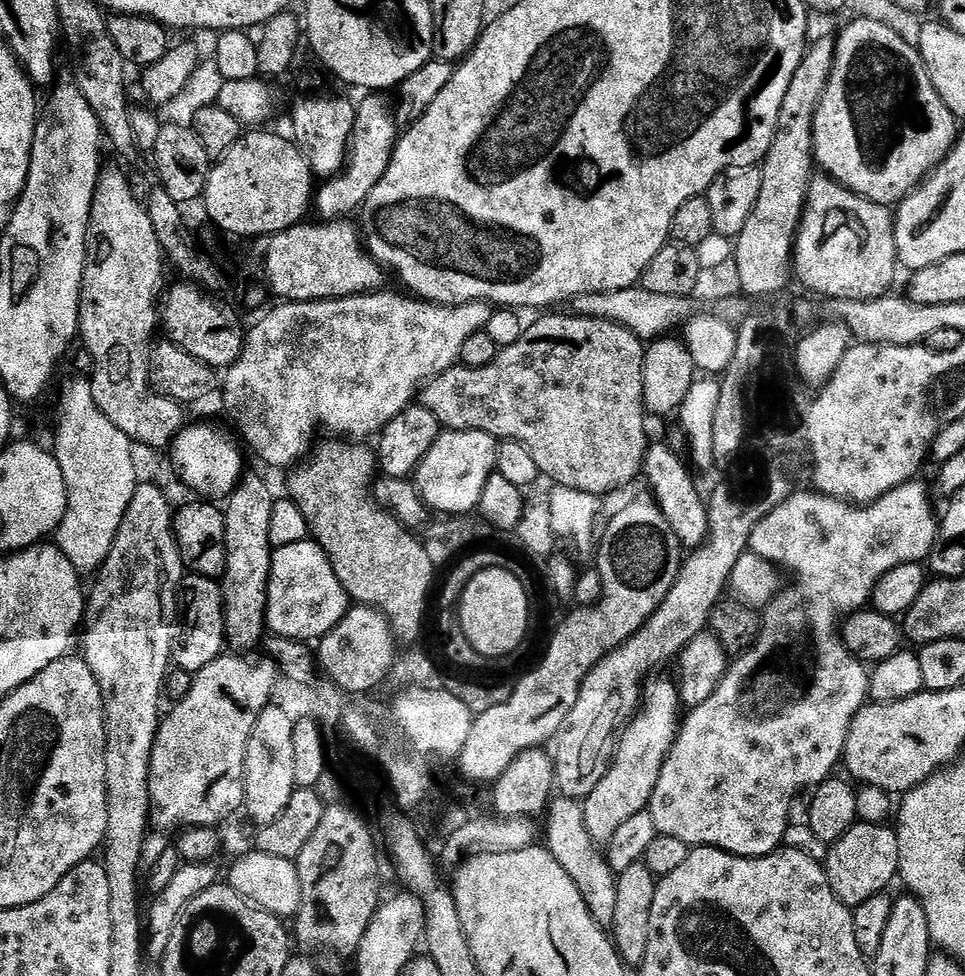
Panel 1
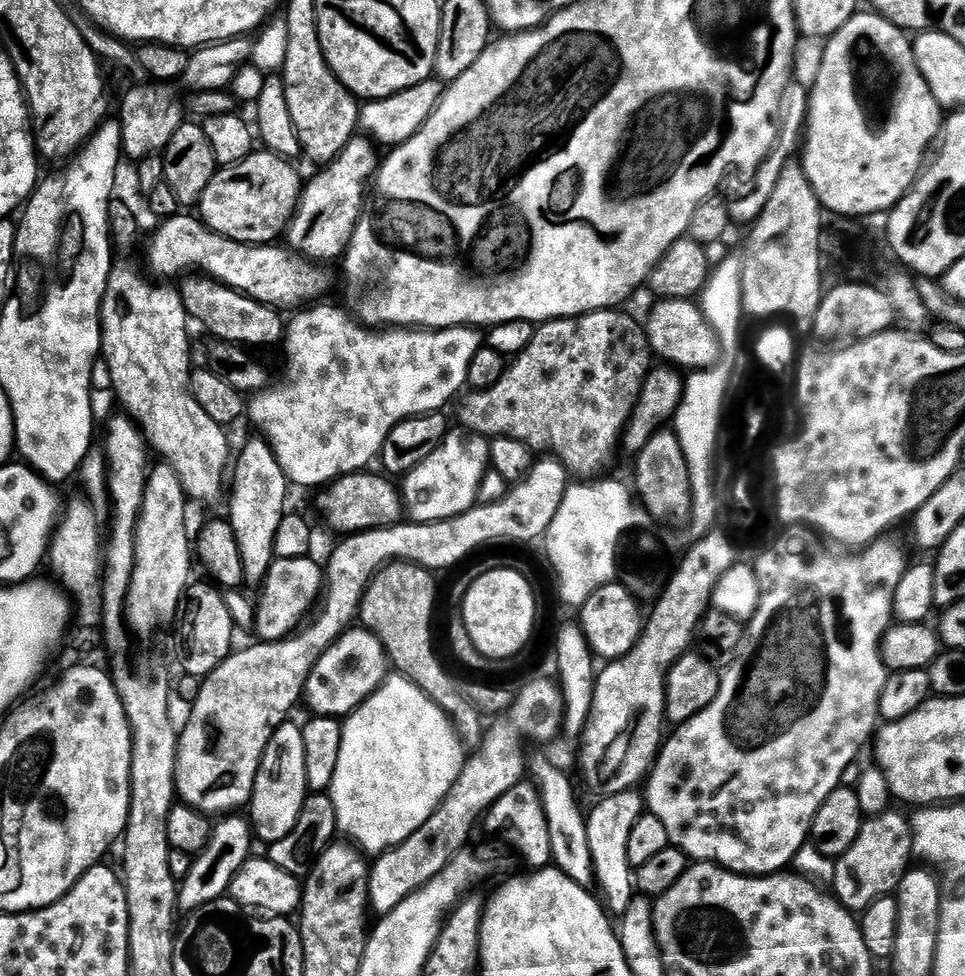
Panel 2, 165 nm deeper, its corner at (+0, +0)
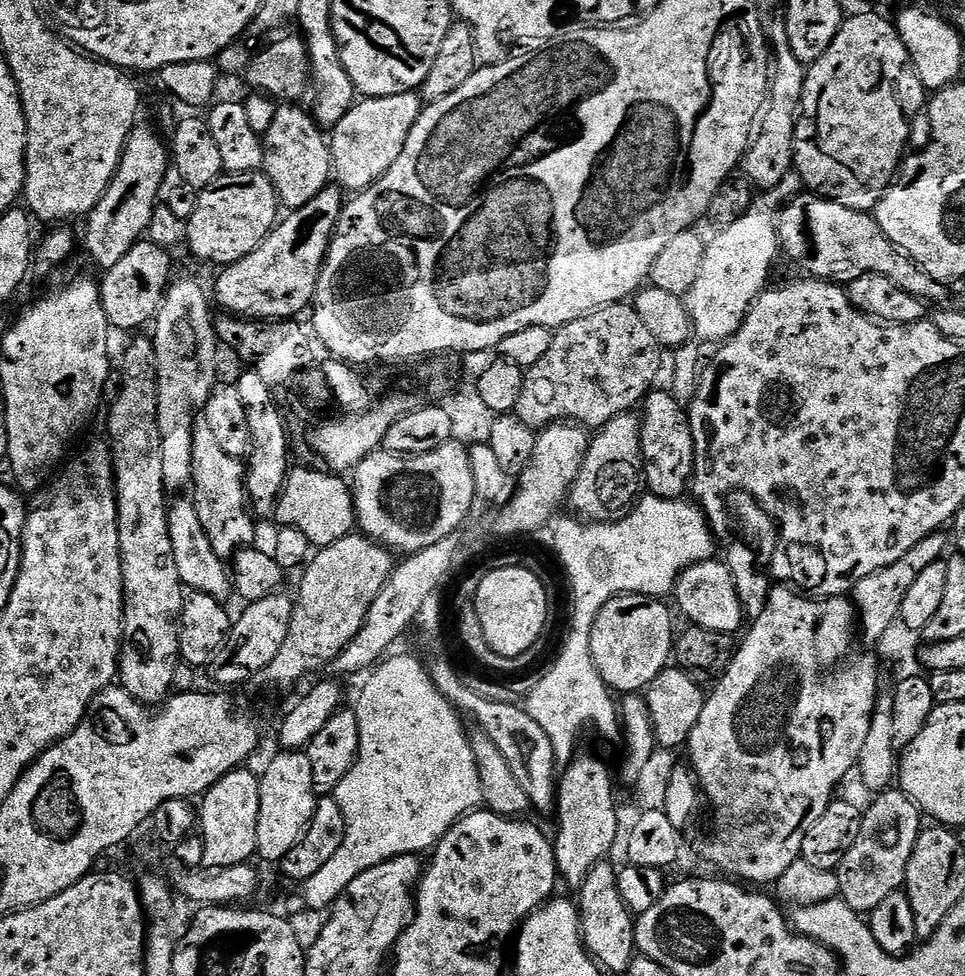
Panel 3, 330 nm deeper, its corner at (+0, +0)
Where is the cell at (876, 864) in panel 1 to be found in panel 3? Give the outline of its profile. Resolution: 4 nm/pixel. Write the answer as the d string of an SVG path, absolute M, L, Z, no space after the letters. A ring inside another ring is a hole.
M885 790L873 800L876 801L868 809L866 807L863 809L858 838L854 838L854 846L850 846L850 850L846 850L846 854L840 857L838 867L835 869L837 880L840 883L839 898L851 906L855 912L861 914L870 913L872 908L878 906L892 891L903 889L910 854L914 854L914 846L922 831L922 823L920 824L922 813L904 791Z

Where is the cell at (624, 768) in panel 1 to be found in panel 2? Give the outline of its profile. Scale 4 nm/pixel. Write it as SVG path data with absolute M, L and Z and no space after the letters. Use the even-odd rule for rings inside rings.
M631 790L597 799L598 802L593 806L592 813L589 811L586 816L590 872L596 875L603 907L612 914L625 912L634 898L634 868L627 858L627 836L630 834L632 824L646 808L645 797L641 793L639 796L638 793L639 791Z

